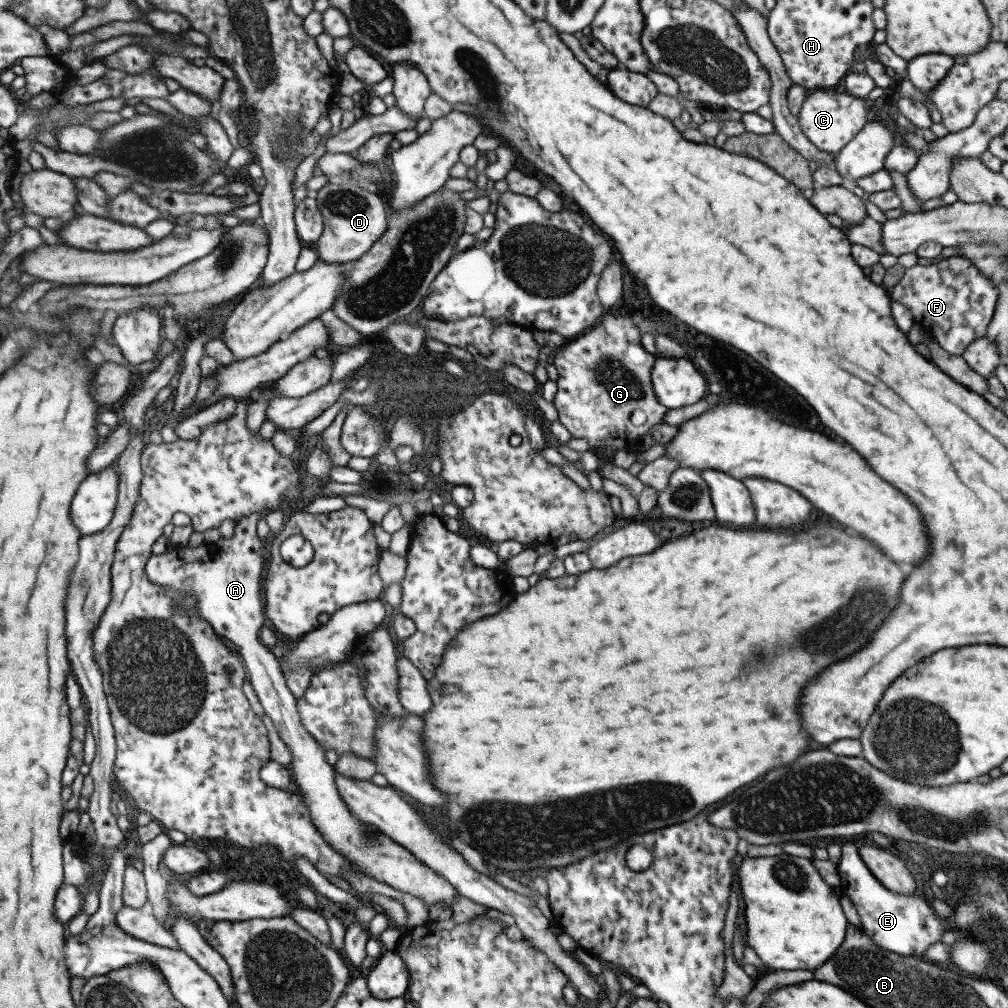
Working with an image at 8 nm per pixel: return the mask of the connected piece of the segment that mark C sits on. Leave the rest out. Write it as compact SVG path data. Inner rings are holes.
M818 89L804 100L797 118L802 133L813 146L816 146L816 149L838 154L865 127L868 108L866 108L865 98L854 97L846 92L838 94Z

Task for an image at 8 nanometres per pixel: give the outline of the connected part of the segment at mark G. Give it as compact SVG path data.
M610 309L591 327L590 332L564 343L551 355L551 363L558 373L553 403L558 411L559 421L570 432L570 437L586 438L590 450L596 452L600 460L612 461L610 450L613 450L613 454L624 450L630 440L642 438L652 426L664 422L664 415L668 412L668 408L662 406L654 394L651 370L656 358L644 350L641 335L641 330L632 318L620 315L616 309Z

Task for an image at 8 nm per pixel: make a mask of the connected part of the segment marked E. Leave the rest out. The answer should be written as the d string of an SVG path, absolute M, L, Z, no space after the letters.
M853 843L841 846L837 869L841 878L839 891L857 908L861 930L883 949L905 957L923 957L930 945L936 944L944 932L951 929L932 907L916 894L894 894L888 890L860 858L859 848Z

